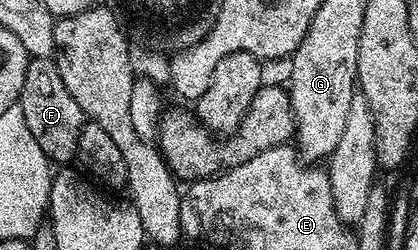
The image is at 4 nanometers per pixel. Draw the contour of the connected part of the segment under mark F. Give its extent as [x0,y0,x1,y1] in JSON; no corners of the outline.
[18,58,86,164]

